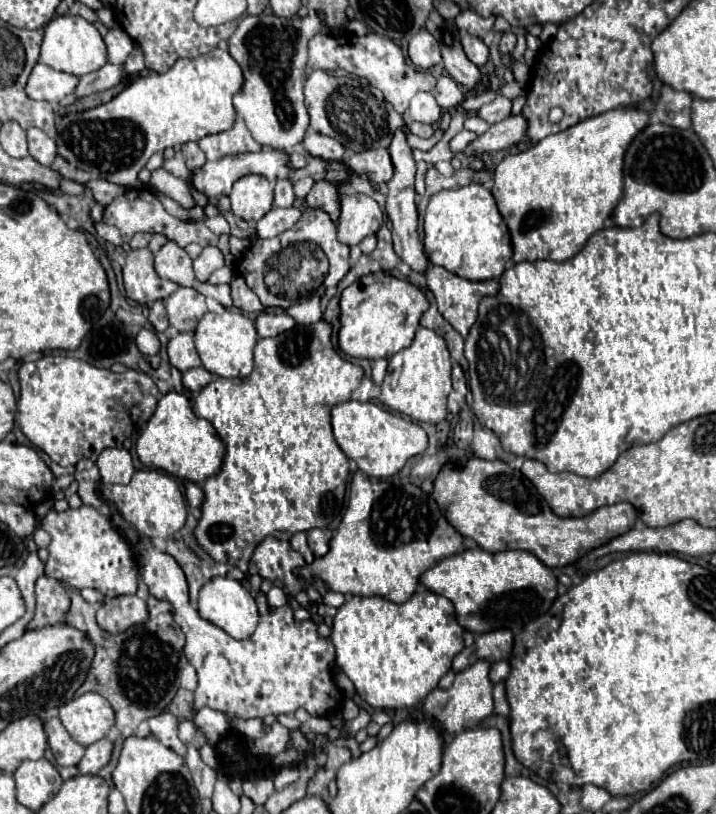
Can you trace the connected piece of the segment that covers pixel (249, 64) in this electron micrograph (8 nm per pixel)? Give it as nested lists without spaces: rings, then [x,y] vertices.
[[[264,13],[244,17],[228,39],[230,55],[240,63],[246,79],[242,91],[234,97],[234,107],[248,125],[252,137],[264,147],[288,151],[302,143],[306,135],[310,119],[304,105],[302,79],[294,79],[290,73],[304,73],[308,59],[306,45],[314,33],[318,33],[318,25],[312,25],[308,19],[300,19],[298,15],[286,19]]]

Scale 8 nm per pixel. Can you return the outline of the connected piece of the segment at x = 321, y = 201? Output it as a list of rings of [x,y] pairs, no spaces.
[[[326,179],[316,181],[314,187],[310,189],[310,193],[306,195],[308,207],[318,207],[318,209],[326,211],[332,217],[332,221],[336,221],[340,215],[340,199],[342,199],[340,187]]]

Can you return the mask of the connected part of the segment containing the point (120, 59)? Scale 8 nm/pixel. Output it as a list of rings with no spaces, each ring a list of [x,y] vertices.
[[[110,29],[108,35],[104,37],[104,41],[108,47],[108,61],[116,63],[116,65],[124,63],[126,57],[134,49],[134,41],[122,29]]]

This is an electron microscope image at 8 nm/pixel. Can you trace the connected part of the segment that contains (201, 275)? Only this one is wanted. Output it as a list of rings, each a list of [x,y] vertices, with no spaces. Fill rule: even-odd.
[[[204,247],[198,259],[194,259],[194,271],[198,281],[208,281],[210,273],[224,265],[224,257],[218,247]]]

